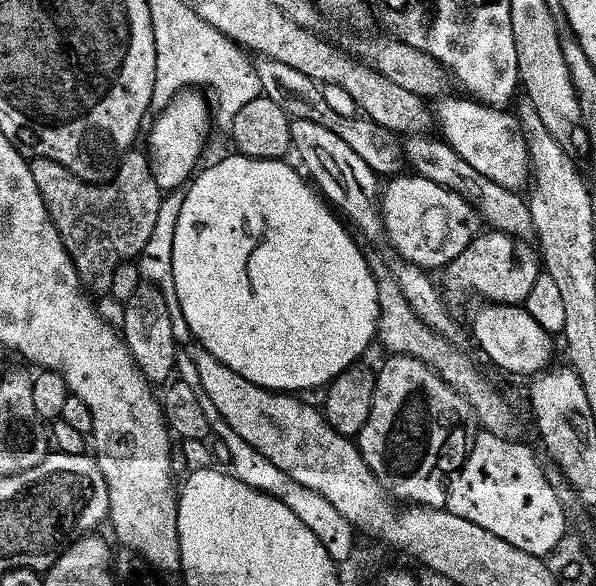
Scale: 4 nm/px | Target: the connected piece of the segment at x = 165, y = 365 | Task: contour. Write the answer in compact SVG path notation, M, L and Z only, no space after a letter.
M142 282L134 290L134 294L130 294L130 298L123 301L122 308L124 317L121 318L120 324L118 323L118 328L123 335L124 345L130 350L138 370L142 370L148 383L153 386L163 385L173 375L171 372L176 364L178 336L177 329L172 327L172 319L166 310L166 298L162 298L162 294L153 284Z

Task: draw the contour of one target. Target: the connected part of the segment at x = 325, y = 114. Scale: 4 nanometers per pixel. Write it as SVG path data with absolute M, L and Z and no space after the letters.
M260 56L254 65L258 81L261 82L263 95L270 97L283 112L288 113L289 117L309 119L310 121L320 123L322 126L328 128L328 130L332 130L378 176L383 175L386 166L394 165L397 160L399 162L400 142L399 139L396 140L393 134L390 133L392 131L386 130L381 132L381 129L372 120L364 116L354 118L336 113L332 109L331 102L324 97L325 89L317 81L308 80L306 74L302 74L302 70L294 70L294 66L286 66L286 62L278 62L265 56Z

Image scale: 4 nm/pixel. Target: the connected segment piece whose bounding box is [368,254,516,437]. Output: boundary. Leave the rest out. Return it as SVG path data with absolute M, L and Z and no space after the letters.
M382 255L368 256L368 265L372 267L373 274L376 275L376 285L378 286L378 302L380 303L380 317L376 323L376 335L379 343L384 343L385 353L395 354L398 356L413 356L423 361L424 364L430 366L435 372L440 373L440 377L454 390L458 390L462 394L462 398L466 398L470 402L470 406L476 412L476 419L479 427L490 434L498 434L499 436L511 437L513 435L512 427L515 426L516 420L512 417L512 408L504 401L504 396L488 381L488 376L460 349L453 341L446 340L439 336L437 332L430 326L426 326L422 322L422 318L418 318L418 314L414 314L414 310L410 310L410 302L406 302L406 298L402 294L402 290L398 290L398 282L393 278L392 273L388 270L385 257Z

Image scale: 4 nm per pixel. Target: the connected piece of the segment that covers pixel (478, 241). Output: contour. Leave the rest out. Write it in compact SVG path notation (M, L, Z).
M484 230L473 238L443 269L444 280L456 292L477 292L480 298L493 304L523 305L526 294L530 294L530 286L542 274L542 264L537 253L528 248L520 252L520 260L516 257L517 241L507 232Z

